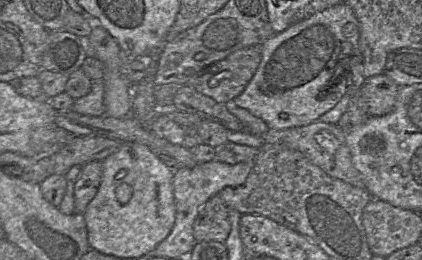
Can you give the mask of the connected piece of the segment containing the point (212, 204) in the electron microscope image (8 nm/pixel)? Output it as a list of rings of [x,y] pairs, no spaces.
[[[218,194],[212,196],[199,210],[193,225],[196,242],[225,242],[231,230],[229,208]]]

